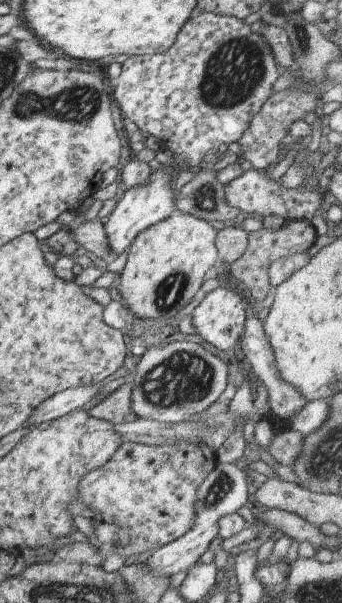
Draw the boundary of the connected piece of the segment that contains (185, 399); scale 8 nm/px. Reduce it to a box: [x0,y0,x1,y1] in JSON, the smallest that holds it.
[129,341,228,423]

